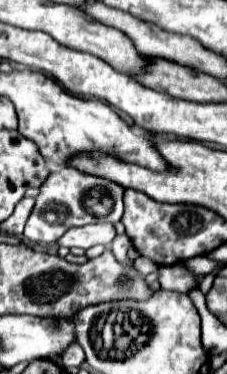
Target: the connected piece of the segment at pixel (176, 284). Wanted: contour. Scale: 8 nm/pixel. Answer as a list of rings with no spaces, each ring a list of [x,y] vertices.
[[[169,265],[169,267],[161,267],[161,277],[159,283],[163,289],[171,289],[171,291],[179,291],[179,293],[187,293],[191,287],[197,285],[195,277],[191,273],[187,273],[181,265]]]

